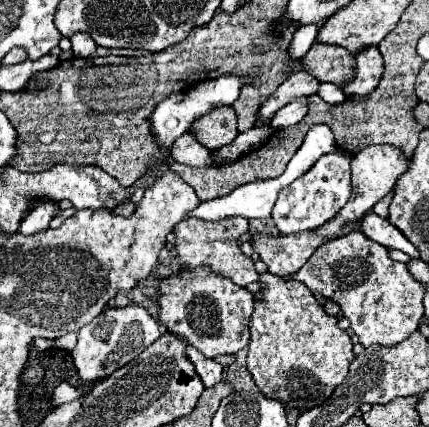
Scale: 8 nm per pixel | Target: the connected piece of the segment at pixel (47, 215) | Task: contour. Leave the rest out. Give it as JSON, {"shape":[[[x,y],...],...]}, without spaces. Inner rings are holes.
{"shape":[[[35,202],[33,210],[29,212],[29,216],[21,222],[21,228],[19,232],[21,234],[35,234],[35,232],[41,232],[41,230],[47,230],[49,228],[49,222],[55,214],[55,210],[59,210],[59,204],[57,202]]]}

